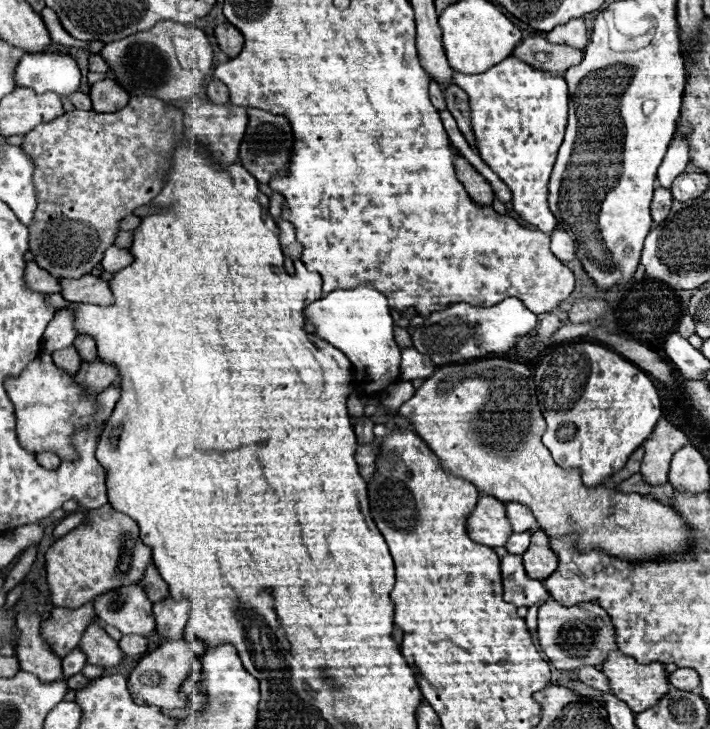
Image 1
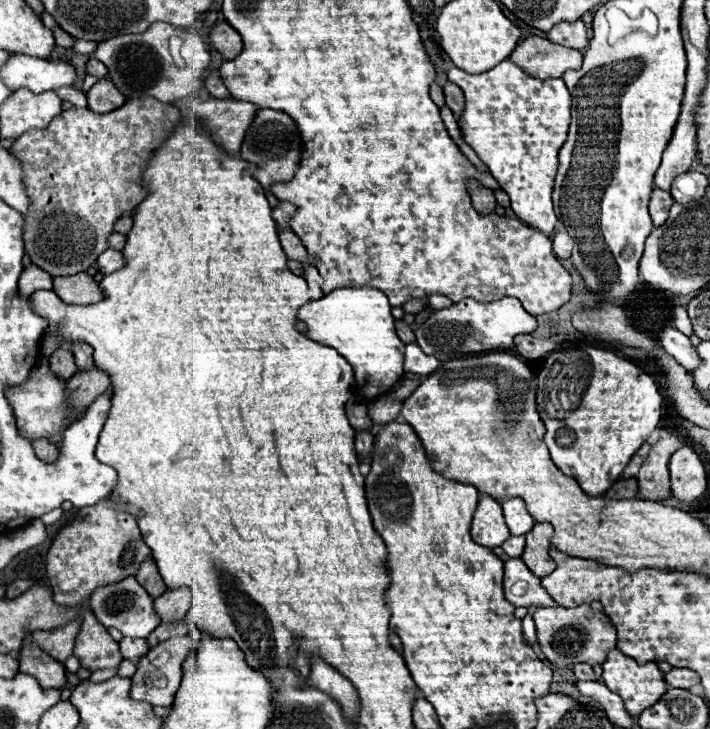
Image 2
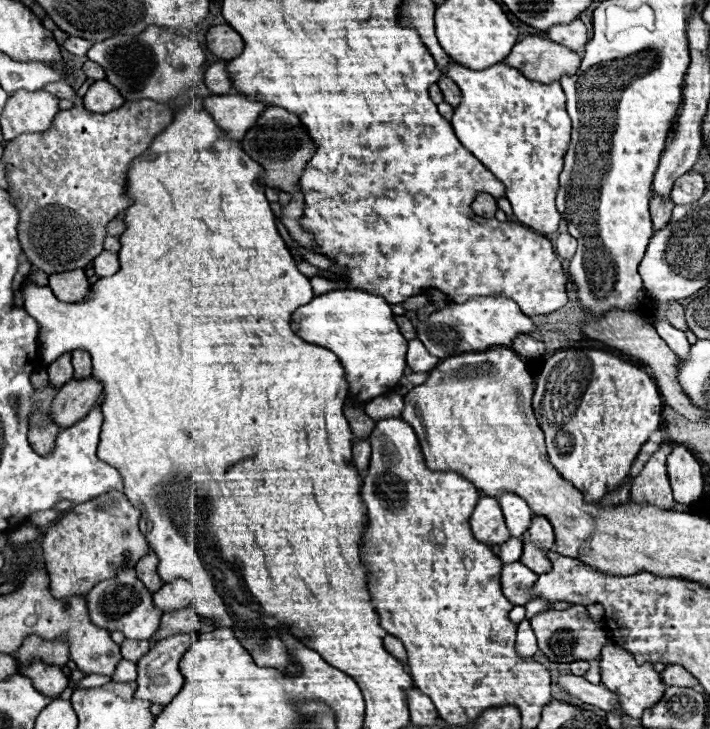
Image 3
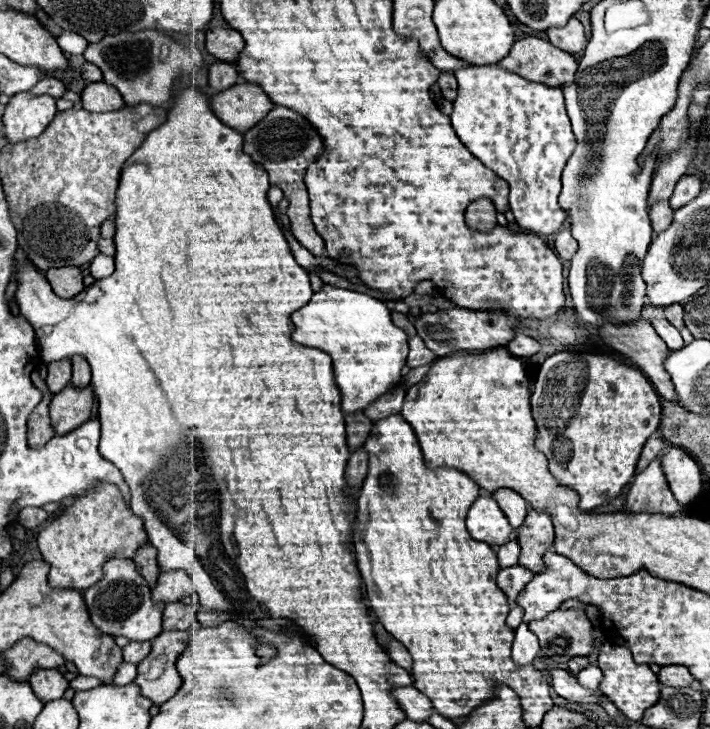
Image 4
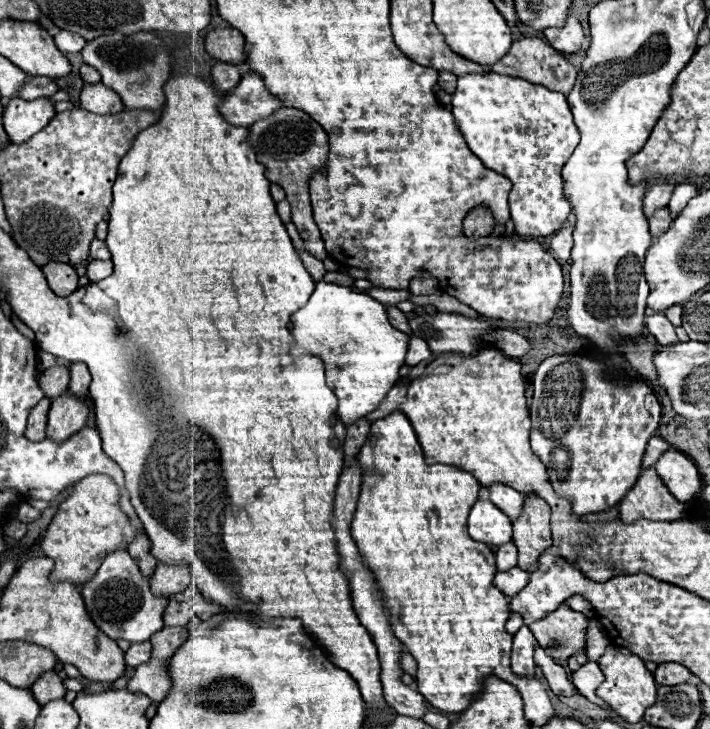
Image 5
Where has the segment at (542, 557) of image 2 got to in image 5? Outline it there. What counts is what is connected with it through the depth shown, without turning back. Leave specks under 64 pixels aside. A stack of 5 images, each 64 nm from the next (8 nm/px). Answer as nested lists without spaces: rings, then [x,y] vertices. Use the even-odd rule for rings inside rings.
[[[534,494],[524,498],[520,518],[512,522],[512,542],[518,548],[518,566],[534,570],[538,556],[552,546],[550,538],[550,508]]]

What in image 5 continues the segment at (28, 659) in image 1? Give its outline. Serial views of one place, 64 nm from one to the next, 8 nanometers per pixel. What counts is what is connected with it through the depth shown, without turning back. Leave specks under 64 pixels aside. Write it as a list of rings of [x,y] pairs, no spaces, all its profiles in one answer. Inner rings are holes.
[[[46,672],[42,674],[34,684],[32,684],[32,696],[36,698],[36,702],[40,706],[44,706],[50,700],[58,700],[64,698],[66,688],[62,686],[60,676],[56,676],[54,672]]]

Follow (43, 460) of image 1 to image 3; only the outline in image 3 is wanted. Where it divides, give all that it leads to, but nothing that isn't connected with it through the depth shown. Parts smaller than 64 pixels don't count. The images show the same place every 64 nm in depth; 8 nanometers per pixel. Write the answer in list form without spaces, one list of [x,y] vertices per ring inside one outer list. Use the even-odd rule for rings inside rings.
[[[34,412],[30,416],[30,428],[28,428],[28,442],[38,454],[48,454],[54,446],[54,440],[58,436],[60,428],[50,422],[48,414]]]

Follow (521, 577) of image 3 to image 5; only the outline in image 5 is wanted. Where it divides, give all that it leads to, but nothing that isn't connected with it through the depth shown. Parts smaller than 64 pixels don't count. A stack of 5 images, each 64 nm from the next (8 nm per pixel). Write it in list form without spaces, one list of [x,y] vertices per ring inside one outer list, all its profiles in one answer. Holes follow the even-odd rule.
[[[510,568],[506,572],[496,572],[494,576],[494,586],[504,592],[506,596],[514,596],[518,594],[518,590],[522,590],[522,586],[526,586],[530,578],[530,572],[522,570],[522,568]]]

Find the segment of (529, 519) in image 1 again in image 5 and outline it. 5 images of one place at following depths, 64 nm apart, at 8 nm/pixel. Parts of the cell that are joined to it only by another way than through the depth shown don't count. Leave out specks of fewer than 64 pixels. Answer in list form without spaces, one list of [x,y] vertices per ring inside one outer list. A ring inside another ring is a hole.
[[[494,482],[490,488],[490,500],[504,512],[508,514],[512,520],[516,520],[522,512],[522,504],[524,504],[524,496],[522,492],[506,486],[506,484],[500,484],[500,482]]]

